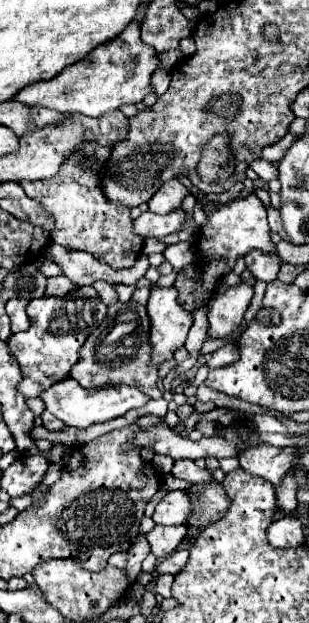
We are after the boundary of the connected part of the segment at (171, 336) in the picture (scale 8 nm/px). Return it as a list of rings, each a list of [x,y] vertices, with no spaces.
[[[173,287],[151,289],[147,313],[151,321],[151,361],[161,365],[173,359],[173,353],[183,347],[185,337],[193,325],[193,313],[181,309]]]

